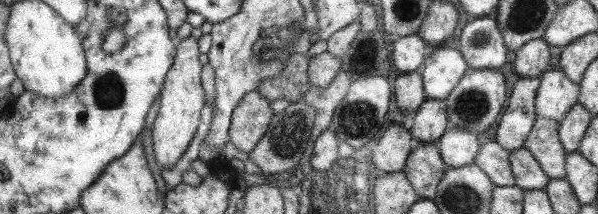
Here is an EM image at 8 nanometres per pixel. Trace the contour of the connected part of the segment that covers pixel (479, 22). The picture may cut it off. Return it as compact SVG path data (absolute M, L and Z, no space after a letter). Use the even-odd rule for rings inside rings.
M494 16L471 18L462 29L456 46L470 64L470 68L500 68L506 64L503 33Z

